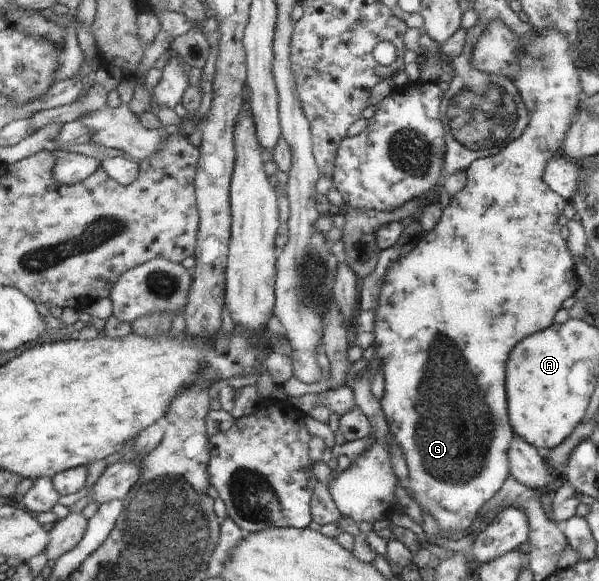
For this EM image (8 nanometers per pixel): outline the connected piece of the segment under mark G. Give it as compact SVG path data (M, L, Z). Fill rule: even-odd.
M495 18L489 20L485 30L481 30L481 34L479 34L479 38L477 38L477 42L475 42L475 46L469 54L469 64L471 64L473 70L481 74L495 73L497 76L509 78L509 82L517 89L527 112L527 124L525 124L523 132L519 137L511 140L509 144L503 146L497 154L475 159L469 164L466 168L464 185L450 197L450 202L441 210L440 221L429 232L421 234L421 238L409 254L397 258L397 262L393 262L389 266L387 274L383 276L381 288L377 292L377 306L373 310L374 336L371 345L374 348L375 357L380 360L377 370L381 372L381 378L383 378L383 396L378 400L379 406L381 406L383 418L387 423L388 433L395 438L407 465L411 499L421 508L420 510L427 512L435 520L440 534L463 532L463 530L469 528L471 520L475 518L481 506L497 494L497 490L501 488L503 481L509 475L507 446L510 446L513 432L507 414L504 362L508 352L518 341L551 326L553 314L563 307L562 302L569 296L573 296L580 285L574 271L574 254L567 250L569 241L561 239L559 235L560 226L557 225L557 218L561 215L566 201L551 192L541 178L545 164L553 156L561 154L561 142L563 142L563 138L569 130L569 125L579 108L582 93L579 78L577 78L577 70L573 66L569 42L561 34L561 30L555 30L553 26L549 26L549 30L541 30L541 34L535 32L533 38L526 39L525 42L517 42L517 40L519 40L517 34L513 34L503 22L499 22Z

